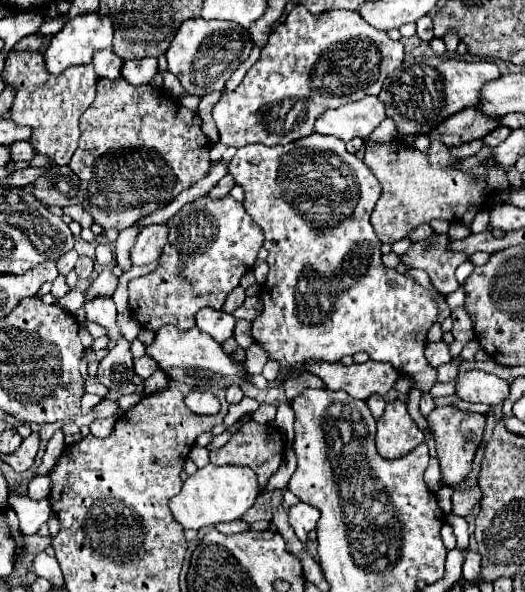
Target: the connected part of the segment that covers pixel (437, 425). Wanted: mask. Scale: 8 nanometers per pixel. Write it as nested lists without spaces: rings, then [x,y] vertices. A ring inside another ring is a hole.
[[[442,406],[442,408],[432,410],[432,414],[428,416],[428,424],[430,424],[432,436],[436,440],[442,480],[444,480],[446,486],[458,486],[472,468],[474,452],[476,452],[478,444],[482,442],[486,416],[476,414],[476,412],[462,412],[462,410],[454,408],[454,406]]]

